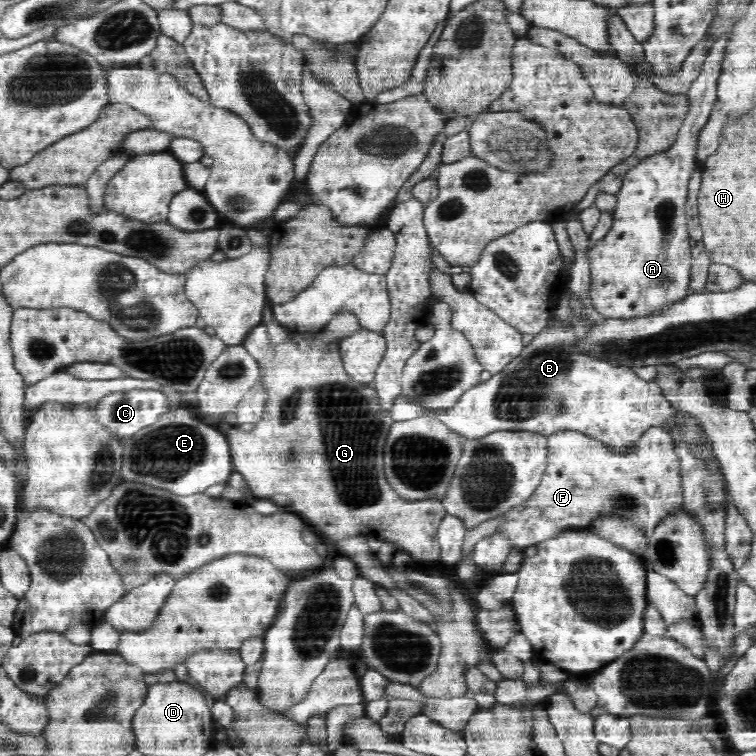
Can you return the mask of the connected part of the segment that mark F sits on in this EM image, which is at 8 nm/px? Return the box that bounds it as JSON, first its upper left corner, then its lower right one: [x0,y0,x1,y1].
[496,427,683,549]

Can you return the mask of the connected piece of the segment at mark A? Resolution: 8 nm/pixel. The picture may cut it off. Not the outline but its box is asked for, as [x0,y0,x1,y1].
[587,30,732,317]

